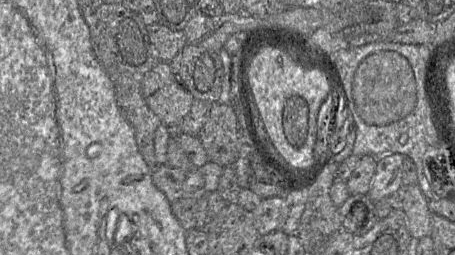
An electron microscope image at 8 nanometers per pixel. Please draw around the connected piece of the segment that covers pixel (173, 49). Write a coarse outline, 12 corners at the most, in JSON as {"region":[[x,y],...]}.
{"region":[[158,22],[147,29],[160,61],[170,62],[188,43],[183,31]]}

